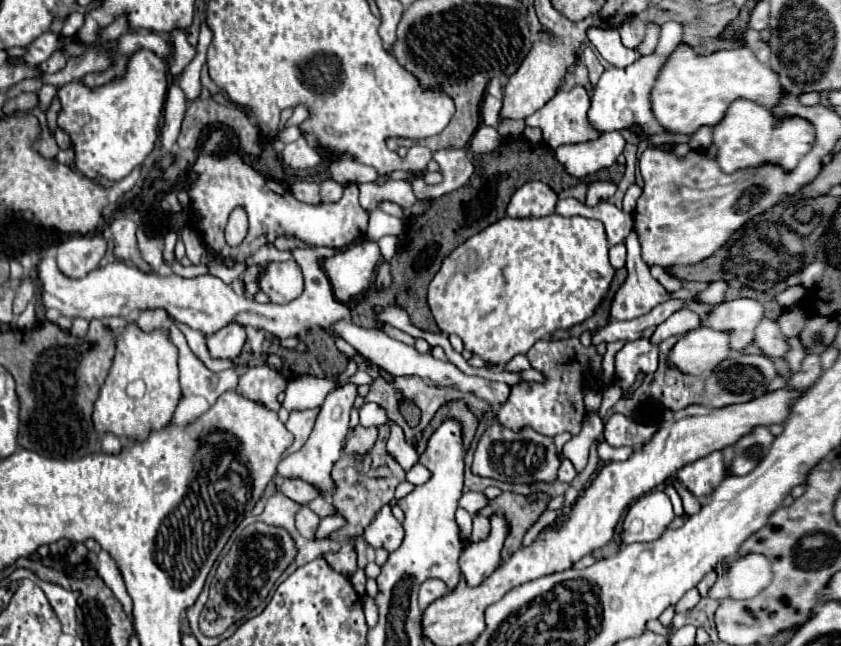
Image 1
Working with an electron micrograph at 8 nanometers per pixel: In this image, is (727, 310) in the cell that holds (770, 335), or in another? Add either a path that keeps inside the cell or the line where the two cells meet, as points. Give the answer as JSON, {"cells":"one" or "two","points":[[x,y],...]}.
{"cells":"two","points":[[752,347],[756,327],[760,324],[760,321],[763,320],[765,316]]}

